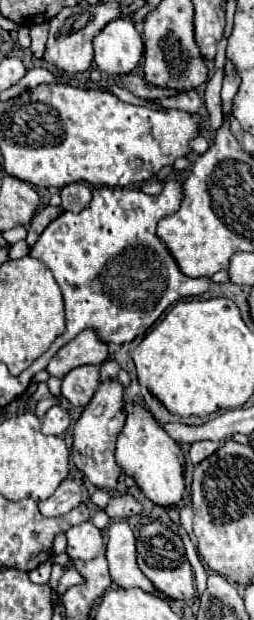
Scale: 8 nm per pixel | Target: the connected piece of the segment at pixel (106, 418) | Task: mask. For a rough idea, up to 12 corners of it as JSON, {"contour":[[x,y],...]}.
{"contour":[[99,384],[73,432],[73,462],[117,490],[115,440],[125,424],[123,386]]}

